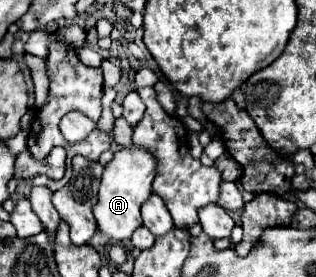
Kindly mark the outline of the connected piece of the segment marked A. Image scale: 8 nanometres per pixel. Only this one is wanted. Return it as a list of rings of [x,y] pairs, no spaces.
[[[129,146],[115,152],[113,160],[105,166],[97,204],[95,204],[95,218],[99,224],[99,230],[111,240],[111,242],[123,242],[129,240],[131,234],[143,224],[141,222],[141,204],[151,196],[151,184],[157,174],[157,160],[155,156],[143,148],[143,146]]]

